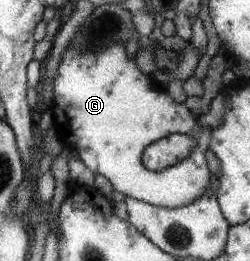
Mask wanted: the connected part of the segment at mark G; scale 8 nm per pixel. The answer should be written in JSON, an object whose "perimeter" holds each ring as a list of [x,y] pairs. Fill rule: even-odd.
{"perimeter":[[[112,45],[106,49],[100,49],[98,55],[80,55],[74,47],[70,47],[64,53],[59,67],[54,73],[53,99],[50,105],[53,121],[61,140],[74,151],[75,156],[84,162],[84,165],[94,174],[104,175],[112,185],[114,191],[120,191],[122,195],[155,205],[164,209],[178,209],[194,199],[198,199],[204,191],[208,191],[211,185],[212,173],[208,169],[206,152],[210,150],[210,129],[204,129],[192,121],[192,115],[184,105],[178,105],[174,99],[170,99],[164,91],[156,91],[146,75],[138,71],[134,61],[128,61],[125,46]],[[180,133],[190,135],[196,139],[196,147],[188,155],[188,159],[175,162],[172,167],[162,171],[150,171],[141,162],[144,148],[156,140],[167,135]]]}

